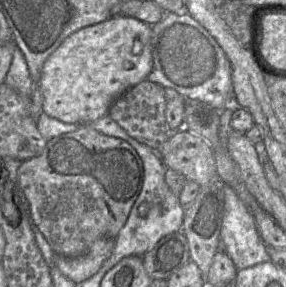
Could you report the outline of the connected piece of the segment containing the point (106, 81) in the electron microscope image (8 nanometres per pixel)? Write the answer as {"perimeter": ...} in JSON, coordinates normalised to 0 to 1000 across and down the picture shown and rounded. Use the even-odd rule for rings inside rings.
{"perimeter":[[[395,56],[238,125],[157,213],[133,296],[150,328],[143,390],[220,429],[294,432],[378,397],[395,355],[514,275],[535,237],[531,91],[451,56]]]}

